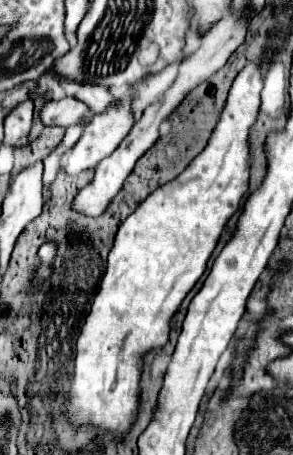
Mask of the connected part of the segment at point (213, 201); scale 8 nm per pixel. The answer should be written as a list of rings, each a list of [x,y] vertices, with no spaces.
[[[248,64],[236,76],[226,106],[206,148],[190,162],[190,166],[178,178],[156,188],[120,226],[108,256],[108,268],[100,282],[100,290],[92,302],[92,310],[78,336],[72,388],[62,398],[62,412],[70,418],[70,422],[78,426],[98,426],[102,430],[110,430],[112,434],[124,434],[130,430],[140,406],[138,382],[140,382],[142,356],[152,348],[164,346],[168,342],[172,316],[176,314],[184,296],[194,288],[198,278],[204,274],[206,262],[212,250],[216,248],[216,242],[228,218],[240,208],[240,200],[248,190],[250,148],[246,138],[260,108],[260,92],[262,92],[260,66]]]

